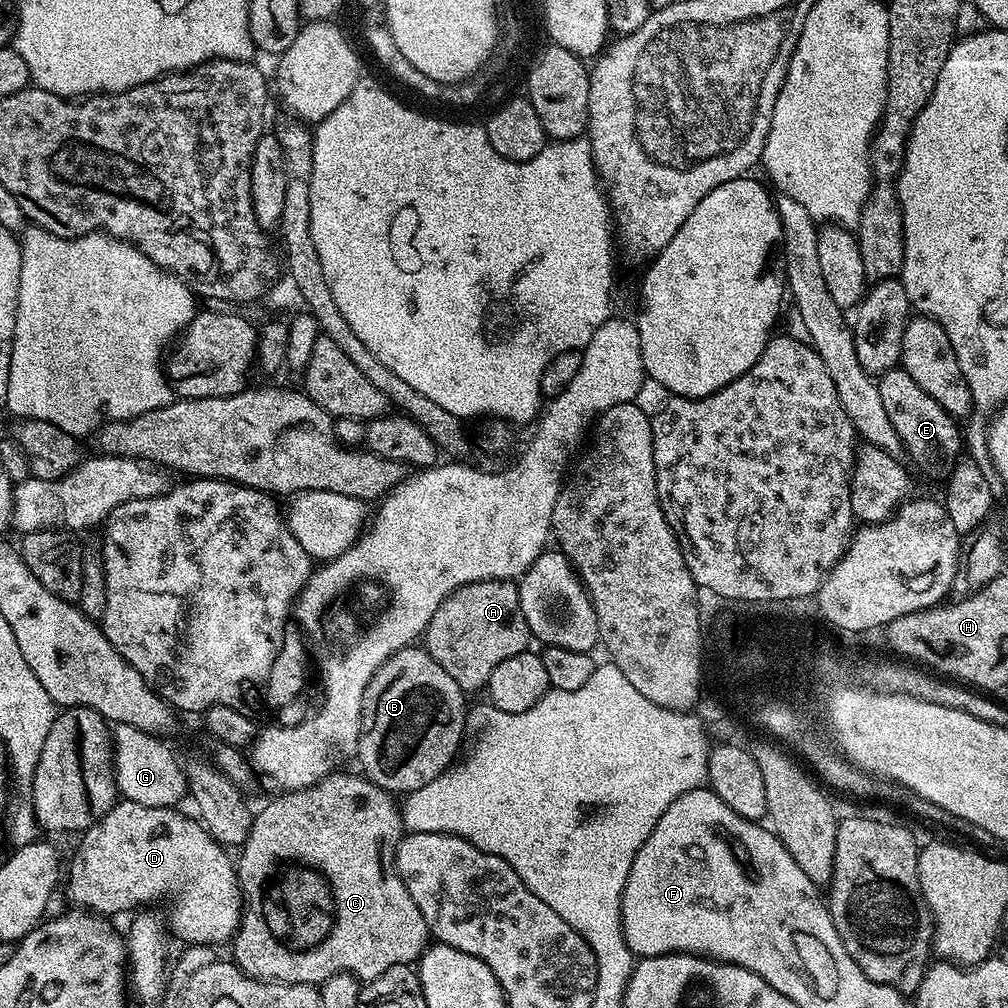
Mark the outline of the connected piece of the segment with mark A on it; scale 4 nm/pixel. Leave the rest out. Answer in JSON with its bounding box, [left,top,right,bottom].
[422,580,530,694]

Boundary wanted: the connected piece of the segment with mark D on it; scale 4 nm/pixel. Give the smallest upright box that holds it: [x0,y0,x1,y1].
[66,799,242,944]

